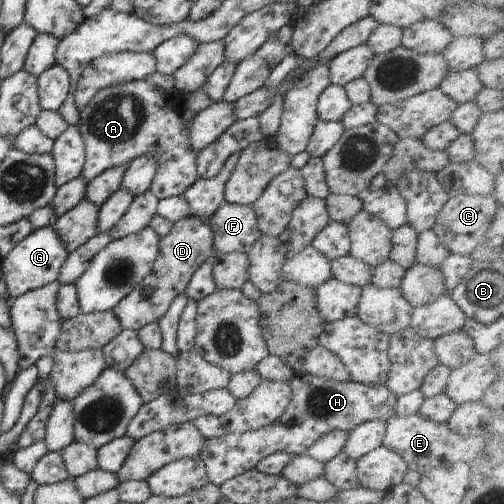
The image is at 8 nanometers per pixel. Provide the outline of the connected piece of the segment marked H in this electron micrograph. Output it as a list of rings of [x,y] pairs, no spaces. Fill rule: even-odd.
[[[296,372],[289,380],[292,398],[278,422],[244,433],[228,433],[220,438],[206,439],[200,454],[210,483],[219,487],[223,482],[236,478],[244,471],[252,470],[264,458],[274,453],[303,454],[320,437],[332,431],[354,430],[370,421],[387,421],[394,415],[398,397],[386,385],[370,386],[352,380],[336,382],[312,376],[308,372]]]

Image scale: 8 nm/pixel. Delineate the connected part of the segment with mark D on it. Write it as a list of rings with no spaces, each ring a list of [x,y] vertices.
[[[190,213],[173,223],[170,232],[164,238],[159,238],[158,258],[152,272],[113,308],[124,329],[137,332],[143,326],[157,323],[166,314],[174,298],[185,292],[194,272],[210,256],[211,249],[215,247],[212,236],[208,220],[202,222],[194,214]]]

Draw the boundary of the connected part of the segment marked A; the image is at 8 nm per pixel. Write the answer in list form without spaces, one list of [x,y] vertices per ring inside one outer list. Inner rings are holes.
[[[158,71],[146,80],[124,82],[96,93],[86,108],[79,110],[80,134],[83,135],[86,160],[80,178],[86,182],[96,176],[131,163],[135,158],[152,155],[158,160],[150,190],[158,200],[183,195],[198,179],[196,154],[192,151],[188,125],[180,116],[180,94],[174,88],[174,75],[162,76]]]

